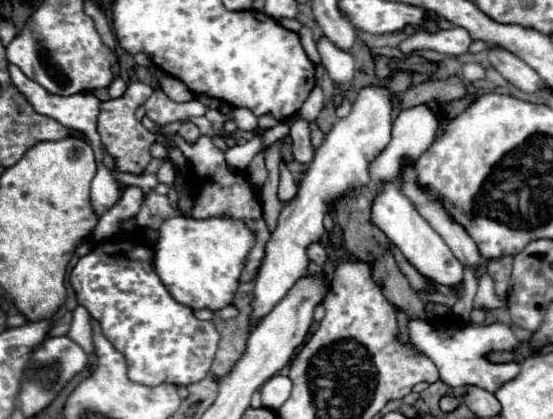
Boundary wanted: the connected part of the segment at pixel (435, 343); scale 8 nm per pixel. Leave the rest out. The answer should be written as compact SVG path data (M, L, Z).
M432 314L426 318L412 318L408 320L408 334L410 344L422 352L426 358L430 358L440 374L440 380L452 388L458 386L480 386L488 392L496 392L504 382L512 380L520 372L518 362L490 362L486 354L500 352L500 350L520 350L520 340L516 338L514 330L504 322L492 322L482 326L470 326L470 324L458 324L456 326L440 326Z

